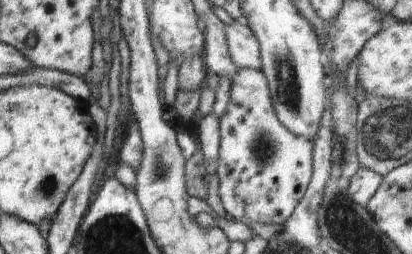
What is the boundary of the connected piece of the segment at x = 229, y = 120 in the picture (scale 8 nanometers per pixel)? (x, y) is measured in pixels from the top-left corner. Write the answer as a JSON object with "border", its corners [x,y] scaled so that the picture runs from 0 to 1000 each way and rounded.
{"border":[[[583,272],[573,283],[561,323],[558,406],[549,449],[532,472],[532,504],[529,764],[551,846],[602,894],[612,874],[684,894],[731,795],[752,720],[760,677],[760,559],[704,524],[680,484],[660,417],[646,299],[617,272]]]}

